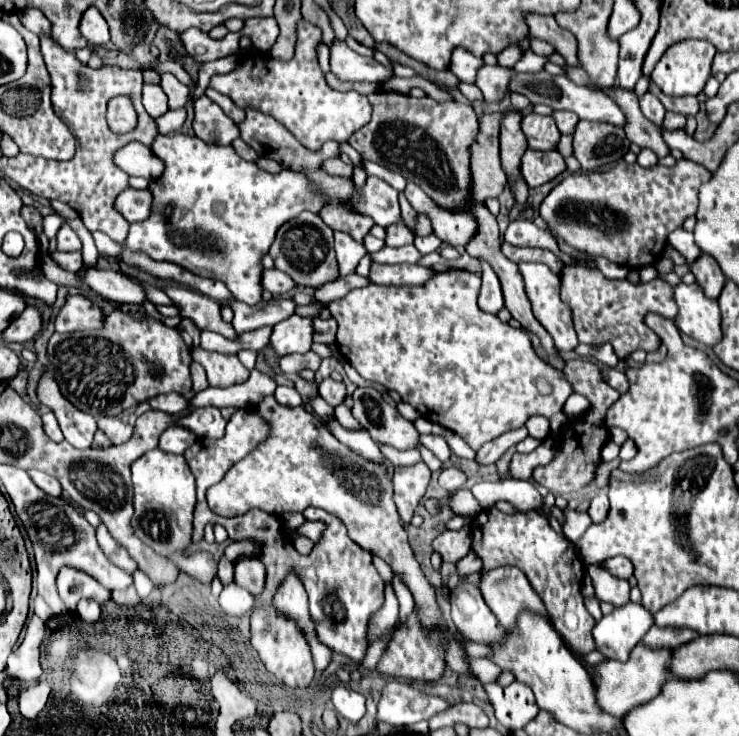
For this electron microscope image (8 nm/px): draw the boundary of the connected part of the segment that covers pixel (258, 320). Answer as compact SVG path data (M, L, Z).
M273 297L257 305L245 305L237 299L229 299L227 305L233 309L233 329L237 333L255 331L265 325L277 325L277 321L295 313L295 301L291 297Z

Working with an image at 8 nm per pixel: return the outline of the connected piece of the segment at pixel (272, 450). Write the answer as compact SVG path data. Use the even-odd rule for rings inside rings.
M267 397L257 405L257 413L269 419L273 433L249 457L235 463L219 483L207 489L209 509L223 517L237 517L255 507L275 515L287 511L303 513L307 507L327 509L347 525L349 537L357 545L383 557L391 569L401 575L419 605L419 619L423 627L447 629L435 601L435 589L423 575L407 543L407 533L393 503L393 485L385 469L357 457L349 447L333 437L317 415L303 407L283 407L275 401L275 397ZM343 455L347 455L347 461L351 457L351 461L347 463Z

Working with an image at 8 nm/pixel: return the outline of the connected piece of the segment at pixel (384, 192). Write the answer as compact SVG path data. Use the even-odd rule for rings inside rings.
M367 177L361 191L357 185L353 185L353 195L347 203L353 213L367 215L381 227L393 221L403 221L397 203L397 191L377 177Z

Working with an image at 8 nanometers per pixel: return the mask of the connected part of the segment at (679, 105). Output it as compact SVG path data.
M649 79L649 93L659 97L659 101L665 105L665 109L677 111L681 115L695 115L699 109L699 101L695 97L669 97L669 95L661 93L661 89L657 89L657 85L651 79Z

